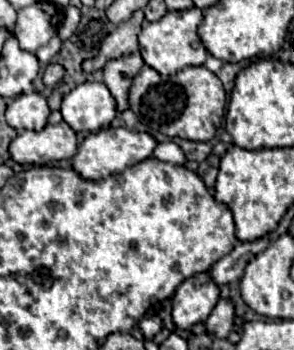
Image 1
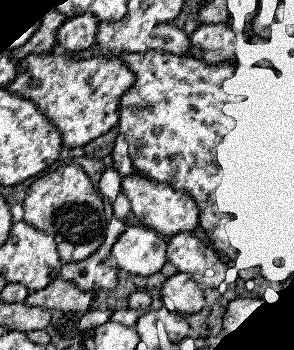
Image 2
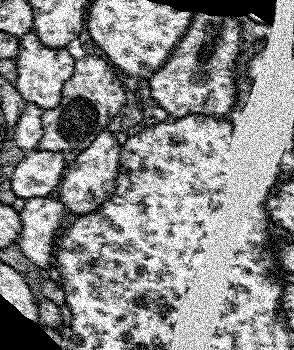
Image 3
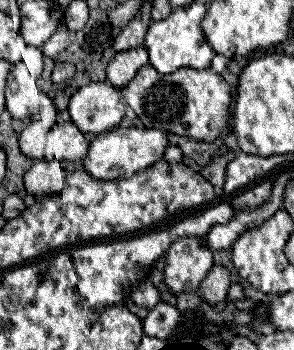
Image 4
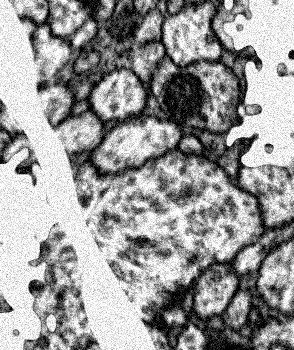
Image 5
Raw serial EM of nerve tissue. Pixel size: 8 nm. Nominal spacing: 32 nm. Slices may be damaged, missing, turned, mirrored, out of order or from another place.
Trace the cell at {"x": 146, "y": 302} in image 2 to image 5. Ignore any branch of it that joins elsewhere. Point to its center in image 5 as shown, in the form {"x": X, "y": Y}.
{"x": 89, "y": 60}

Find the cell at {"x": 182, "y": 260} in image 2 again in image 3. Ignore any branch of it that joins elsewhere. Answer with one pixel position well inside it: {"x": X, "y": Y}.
{"x": 41, "y": 215}

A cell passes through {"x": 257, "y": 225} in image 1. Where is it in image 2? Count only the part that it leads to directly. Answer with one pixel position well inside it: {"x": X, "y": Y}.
{"x": 80, "y": 97}

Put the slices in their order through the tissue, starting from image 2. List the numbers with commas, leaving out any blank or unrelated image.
2, 1, 5, 4, 3

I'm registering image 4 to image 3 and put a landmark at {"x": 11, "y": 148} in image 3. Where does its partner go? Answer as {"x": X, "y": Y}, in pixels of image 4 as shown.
{"x": 101, "y": 63}

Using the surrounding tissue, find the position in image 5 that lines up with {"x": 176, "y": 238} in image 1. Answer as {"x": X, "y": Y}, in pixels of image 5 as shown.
{"x": 194, "y": 231}

